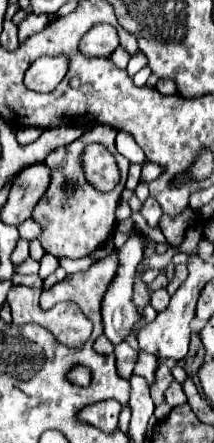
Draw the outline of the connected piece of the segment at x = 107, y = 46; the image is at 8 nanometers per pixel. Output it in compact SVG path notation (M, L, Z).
M110 24L92 26L80 40L80 52L84 56L110 56L118 48L118 34Z

